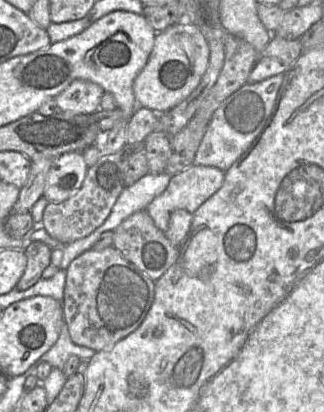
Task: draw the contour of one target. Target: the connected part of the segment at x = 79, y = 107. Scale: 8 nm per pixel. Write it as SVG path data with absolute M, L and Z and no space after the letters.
M76 79L54 99L62 112L92 114L99 110L103 88L90 81Z

